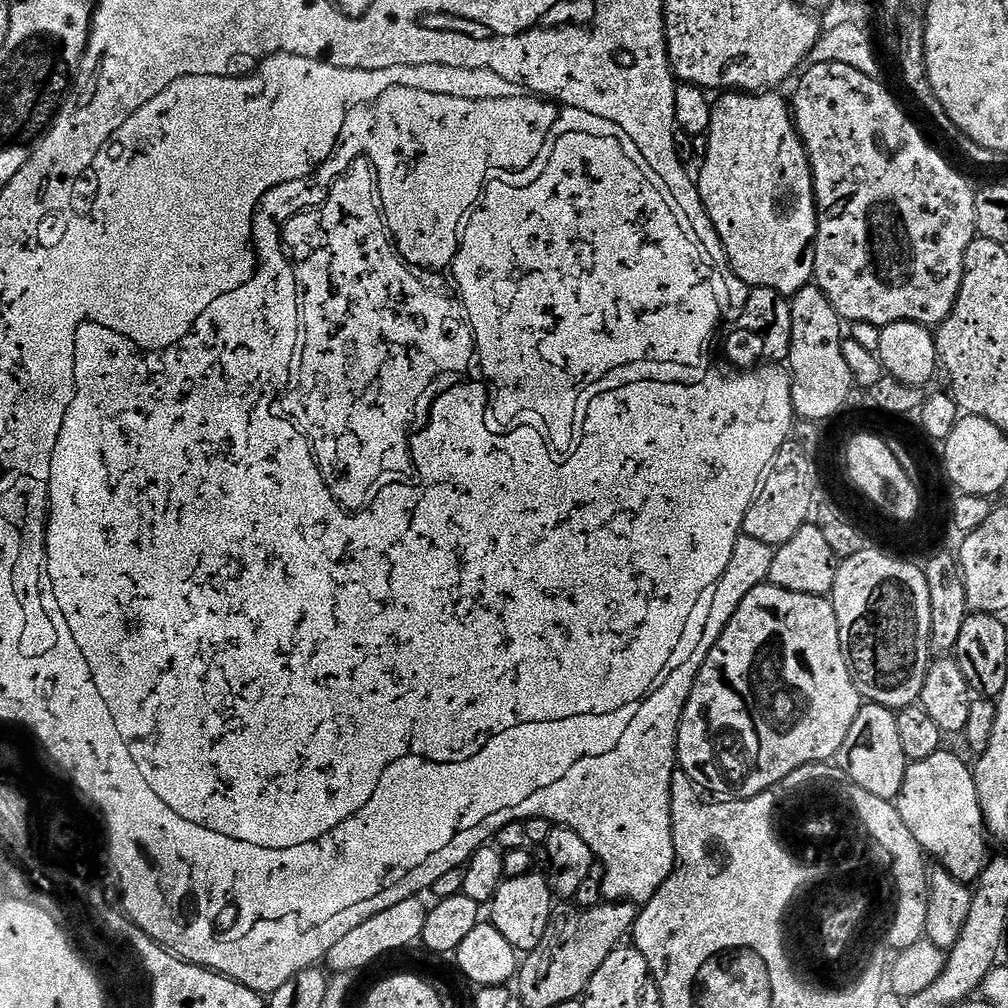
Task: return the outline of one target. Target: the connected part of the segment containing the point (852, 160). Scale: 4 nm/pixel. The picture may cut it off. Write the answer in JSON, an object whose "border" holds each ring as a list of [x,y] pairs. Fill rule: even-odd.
{"border":[[[812,64],[805,67],[803,72],[795,81],[796,93],[790,96],[790,107],[792,121],[796,124],[796,133],[800,135],[804,149],[808,152],[816,195],[815,287],[823,290],[830,306],[834,306],[834,310],[844,322],[852,324],[870,322],[879,328],[885,328],[887,324],[894,322],[914,322],[925,326],[940,325],[954,310],[954,302],[958,298],[958,290],[962,286],[964,277],[966,250],[970,242],[977,239],[974,218],[977,189],[972,188],[971,182],[958,169],[948,165],[947,158],[934,145],[928,144],[927,138],[920,133],[919,126],[900,109],[899,102],[888,93],[884,82],[861,74],[860,71],[854,70],[854,66],[841,64]]]}

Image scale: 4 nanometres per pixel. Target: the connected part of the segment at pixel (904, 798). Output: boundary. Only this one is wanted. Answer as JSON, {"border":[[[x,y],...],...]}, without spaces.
{"border":[[[947,750],[930,754],[930,758],[911,761],[902,790],[896,795],[894,803],[898,814],[902,814],[902,822],[906,822],[906,830],[918,838],[925,853],[939,867],[966,885],[979,878],[990,859],[990,840],[986,835],[978,790],[969,765],[964,765]]]}

